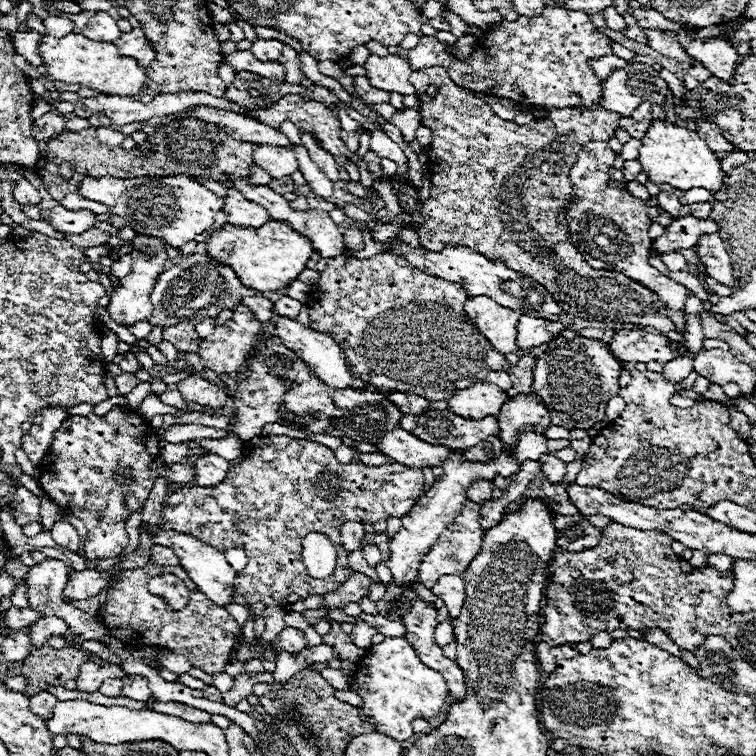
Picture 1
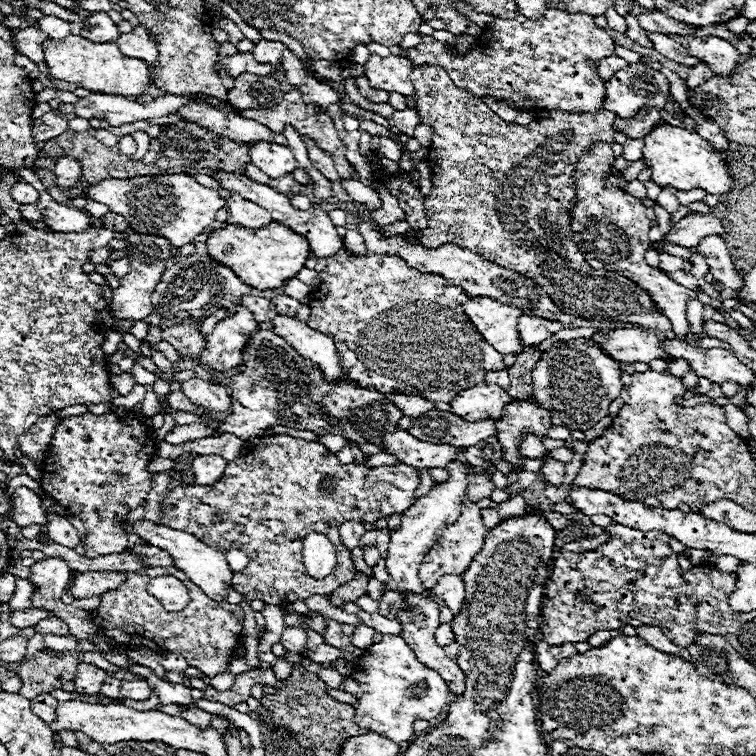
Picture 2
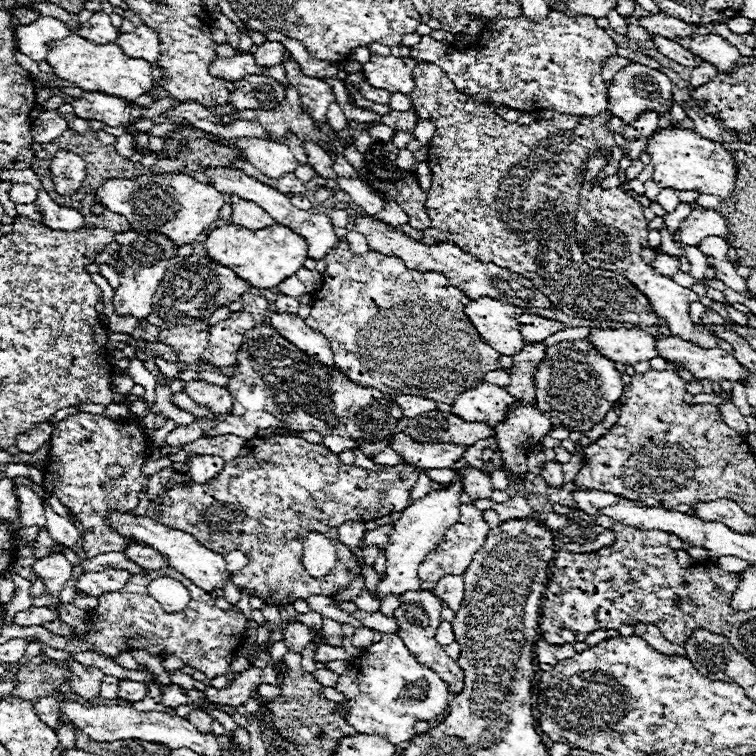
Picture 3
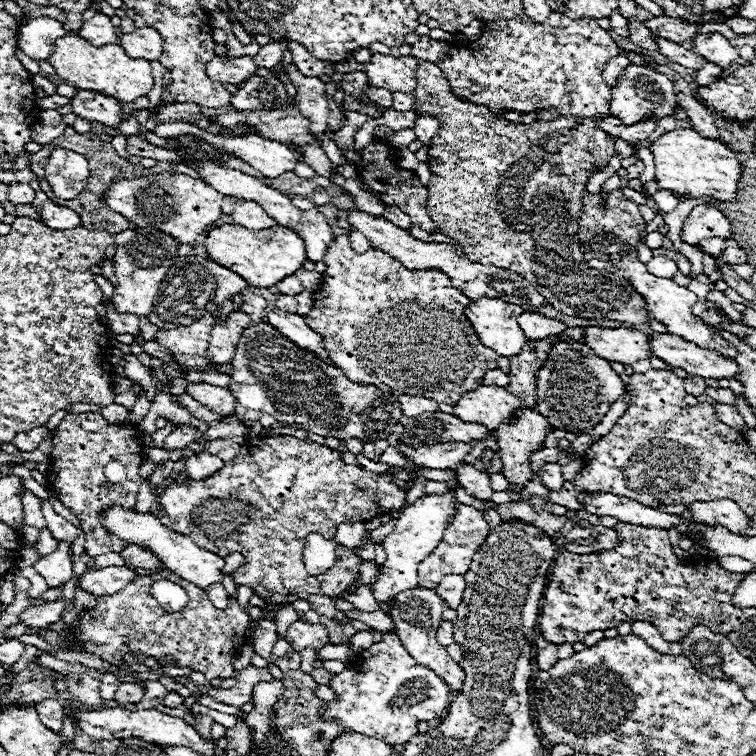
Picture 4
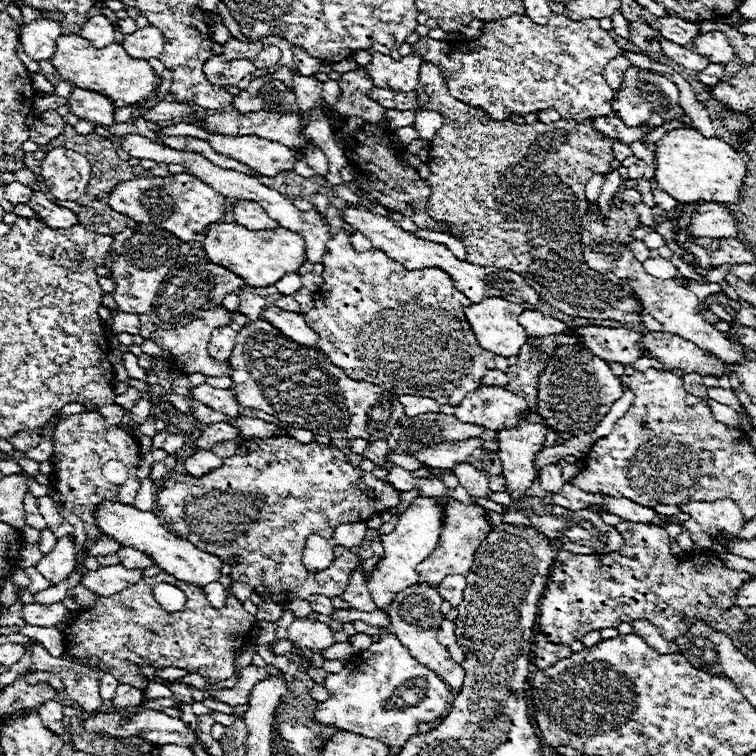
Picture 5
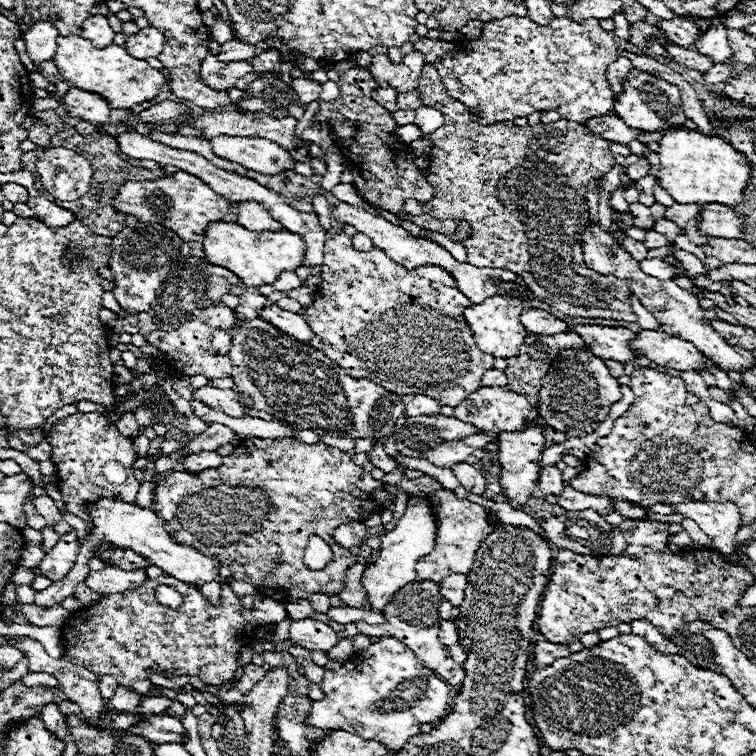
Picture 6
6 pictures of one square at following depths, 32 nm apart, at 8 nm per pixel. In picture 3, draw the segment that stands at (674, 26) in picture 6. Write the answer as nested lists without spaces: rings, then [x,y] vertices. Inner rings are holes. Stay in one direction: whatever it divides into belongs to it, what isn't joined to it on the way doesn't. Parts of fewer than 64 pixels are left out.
[[[652,14],[650,18],[642,18],[640,26],[644,26],[652,34],[660,34],[664,38],[680,40],[680,38],[692,38],[696,34],[696,24],[686,24],[678,18],[670,18],[666,14]]]

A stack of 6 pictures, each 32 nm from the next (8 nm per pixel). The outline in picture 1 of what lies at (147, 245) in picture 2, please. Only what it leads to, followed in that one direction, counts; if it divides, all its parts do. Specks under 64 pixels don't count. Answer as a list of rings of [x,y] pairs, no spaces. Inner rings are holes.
[[[136,234],[136,238],[130,240],[130,246],[132,246],[132,272],[124,278],[120,278],[120,288],[112,290],[112,296],[110,296],[110,304],[108,304],[108,314],[114,322],[118,324],[136,324],[140,320],[146,320],[154,306],[150,302],[150,294],[154,290],[154,284],[158,280],[158,274],[164,272],[164,262],[168,260],[168,254],[166,254],[166,242],[160,240],[160,238],[152,238],[152,236],[140,236]]]

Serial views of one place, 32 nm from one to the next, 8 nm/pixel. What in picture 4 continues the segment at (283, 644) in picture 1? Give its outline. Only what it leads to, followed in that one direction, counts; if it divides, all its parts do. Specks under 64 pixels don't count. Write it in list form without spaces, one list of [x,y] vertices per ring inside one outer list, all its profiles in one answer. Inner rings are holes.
[[[296,620],[288,626],[286,640],[292,644],[292,648],[296,652],[300,652],[302,648],[308,648],[308,646],[314,650],[320,650],[322,646],[330,644],[330,636],[328,636],[326,626],[310,624],[310,622],[302,622],[302,620]]]

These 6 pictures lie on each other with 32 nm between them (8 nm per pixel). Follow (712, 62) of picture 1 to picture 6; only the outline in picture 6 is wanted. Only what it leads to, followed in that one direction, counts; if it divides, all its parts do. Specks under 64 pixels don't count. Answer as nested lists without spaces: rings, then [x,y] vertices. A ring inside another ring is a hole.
[[[720,18],[710,20],[710,28],[700,36],[700,40],[694,44],[700,54],[710,56],[714,62],[730,62],[732,60],[732,48],[728,46],[726,38],[726,26]]]

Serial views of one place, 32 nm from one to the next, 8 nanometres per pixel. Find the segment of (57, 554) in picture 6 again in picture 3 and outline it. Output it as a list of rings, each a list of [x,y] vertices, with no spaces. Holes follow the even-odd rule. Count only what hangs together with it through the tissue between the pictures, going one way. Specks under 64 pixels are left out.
[[[62,552],[44,556],[34,562],[34,572],[40,576],[46,584],[46,592],[38,598],[34,598],[34,606],[52,606],[58,604],[58,596],[62,586],[72,578],[72,564],[66,560]],[[52,592],[52,596],[48,596]]]

